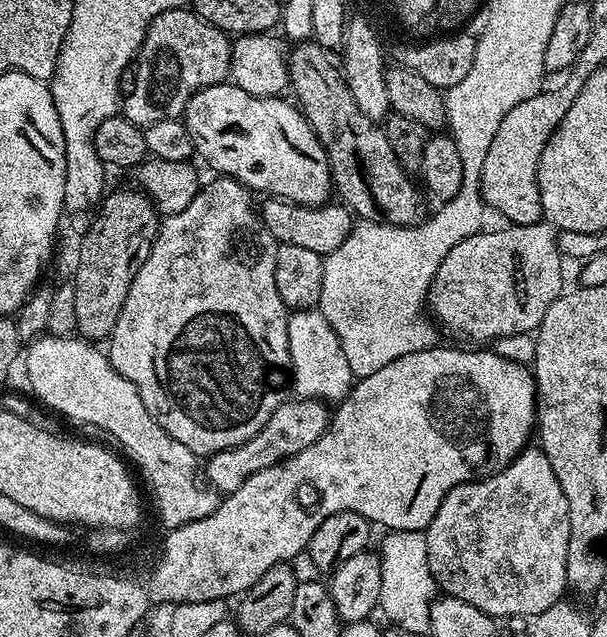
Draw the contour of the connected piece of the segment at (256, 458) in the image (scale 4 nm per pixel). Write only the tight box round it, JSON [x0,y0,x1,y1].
[204,398,331,494]

